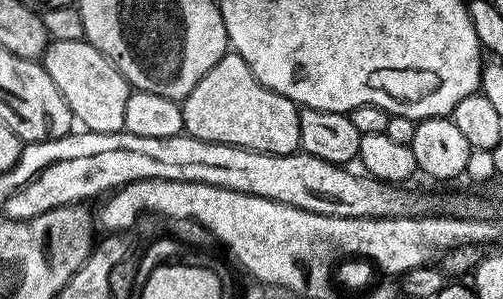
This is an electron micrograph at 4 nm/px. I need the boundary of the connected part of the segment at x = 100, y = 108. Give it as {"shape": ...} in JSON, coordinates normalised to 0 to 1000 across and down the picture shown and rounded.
{"shape":[[[165,130],[161,137],[99,137],[89,171],[83,174],[80,214],[95,251],[103,251],[103,278],[127,318],[127,344],[143,371],[149,408],[165,435],[183,445],[241,445],[247,435],[247,355],[254,344],[262,291],[247,264],[237,231],[211,194],[189,151]]]}

